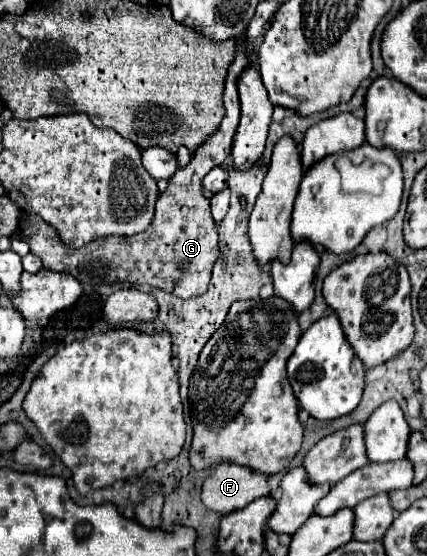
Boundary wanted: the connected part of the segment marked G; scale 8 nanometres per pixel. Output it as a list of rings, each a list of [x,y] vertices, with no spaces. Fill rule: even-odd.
[[[240,47],[228,69],[226,89],[224,89],[226,115],[220,127],[196,149],[190,163],[178,169],[176,175],[168,181],[168,189],[158,197],[154,219],[146,231],[130,237],[108,235],[84,247],[68,249],[66,245],[62,245],[58,231],[52,225],[46,225],[46,221],[42,221],[38,215],[28,215],[28,213],[22,215],[20,231],[28,237],[26,243],[30,245],[30,251],[42,259],[46,269],[68,273],[82,283],[100,283],[106,271],[110,271],[112,275],[116,275],[120,283],[158,287],[182,299],[198,297],[208,289],[212,265],[218,259],[218,233],[210,213],[210,201],[204,197],[202,179],[212,167],[222,165],[230,157],[232,139],[240,119],[236,77],[244,71],[246,65],[248,65],[248,57]]]

